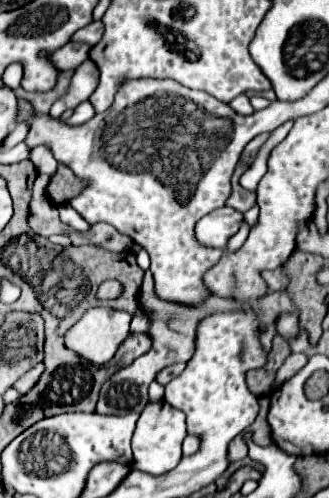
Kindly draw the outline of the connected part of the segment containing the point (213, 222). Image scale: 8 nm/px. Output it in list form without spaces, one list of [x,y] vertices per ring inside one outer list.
[[[229,206],[217,208],[197,222],[197,226],[195,226],[197,240],[207,246],[223,248],[223,246],[227,246],[229,238],[233,234],[237,234],[241,220],[243,220],[243,214],[239,210],[229,208]]]

